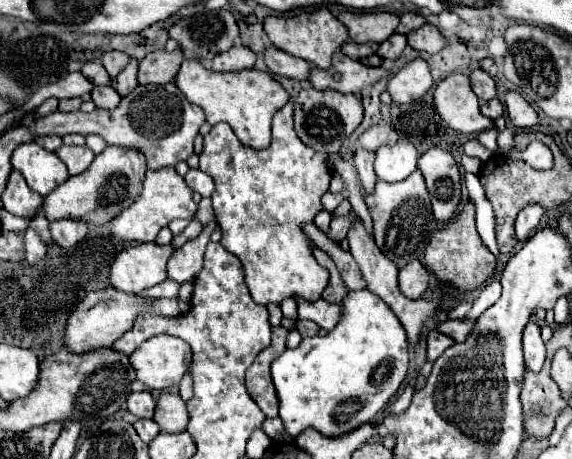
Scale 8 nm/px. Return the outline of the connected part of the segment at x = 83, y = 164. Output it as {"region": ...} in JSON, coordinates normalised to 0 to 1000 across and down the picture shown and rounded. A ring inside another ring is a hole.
{"region":[[[108,316],[98,338],[115,355],[122,381],[136,381],[136,377],[147,377],[161,346],[164,346],[164,333],[150,320],[150,316]]]}

